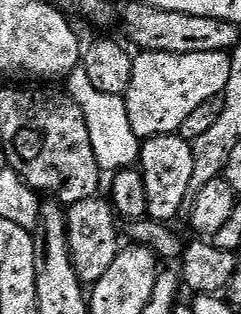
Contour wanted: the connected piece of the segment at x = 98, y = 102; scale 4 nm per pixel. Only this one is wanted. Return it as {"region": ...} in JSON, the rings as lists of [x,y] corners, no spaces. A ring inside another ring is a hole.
{"region":[[[77,69],[67,76],[66,90],[86,117],[86,129],[90,129],[90,145],[94,145],[94,157],[101,172],[115,173],[131,168],[140,158],[142,140],[134,133],[134,129],[130,129],[130,117],[126,113],[123,98],[101,93],[82,69]]]}

